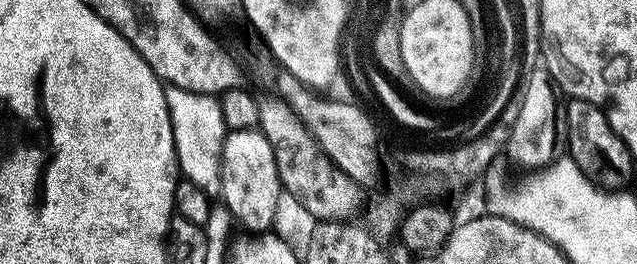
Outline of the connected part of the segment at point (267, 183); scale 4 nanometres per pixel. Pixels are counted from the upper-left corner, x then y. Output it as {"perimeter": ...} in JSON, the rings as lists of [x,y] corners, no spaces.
{"perimeter":[[[231,129],[225,134],[223,151],[221,152],[221,192],[220,200],[229,208],[230,218],[237,221],[245,229],[250,229],[253,235],[260,235],[274,228],[279,207],[279,195],[283,188],[276,169],[275,155],[272,143],[257,129]]]}

